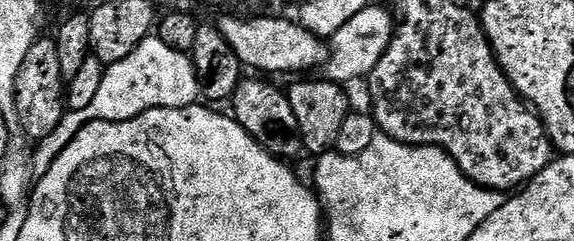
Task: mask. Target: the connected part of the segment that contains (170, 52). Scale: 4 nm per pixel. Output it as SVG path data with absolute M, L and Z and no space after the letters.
M157 36L145 38L124 60L106 67L104 80L100 80L100 89L92 99L88 108L79 110L67 109L65 116L56 124L56 132L52 136L41 139L38 147L32 150L32 174L35 179L42 178L48 168L60 156L60 152L73 140L90 122L123 122L132 120L149 110L172 108L183 110L199 101L198 77L190 54L181 54L168 44L164 44Z

